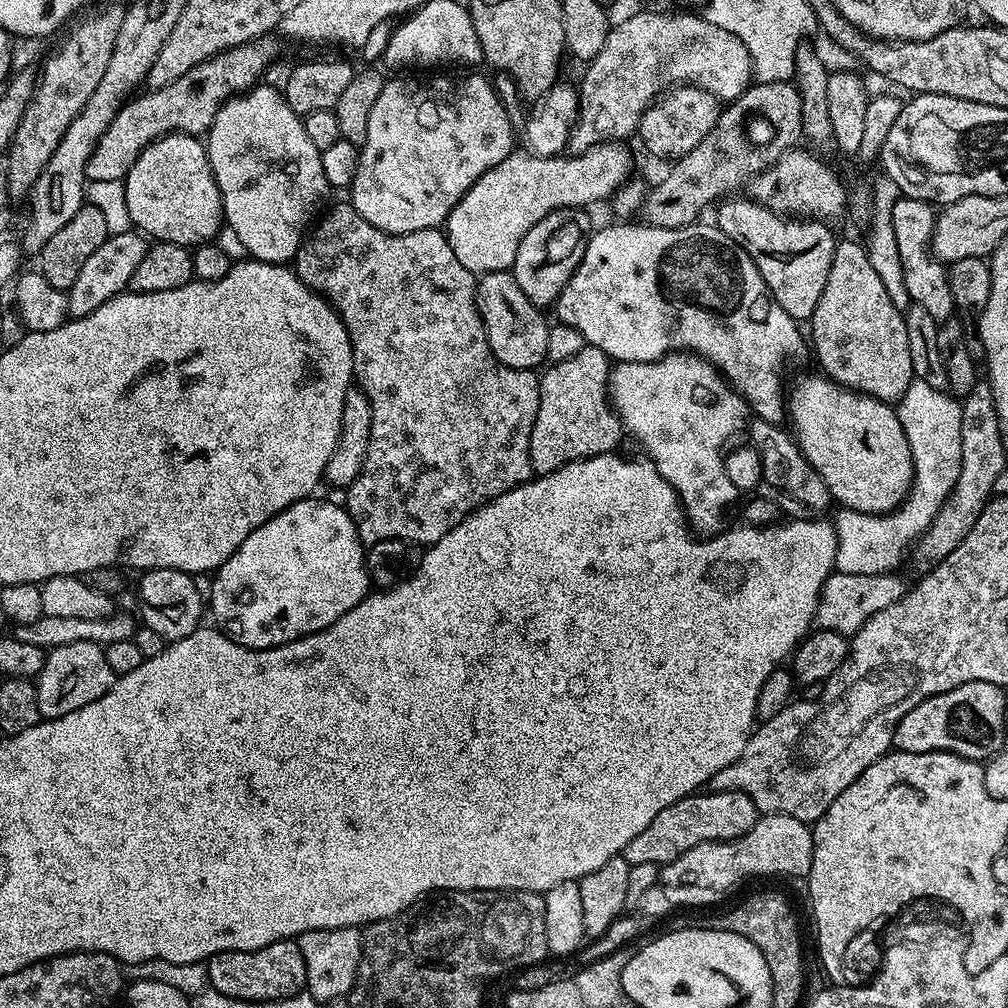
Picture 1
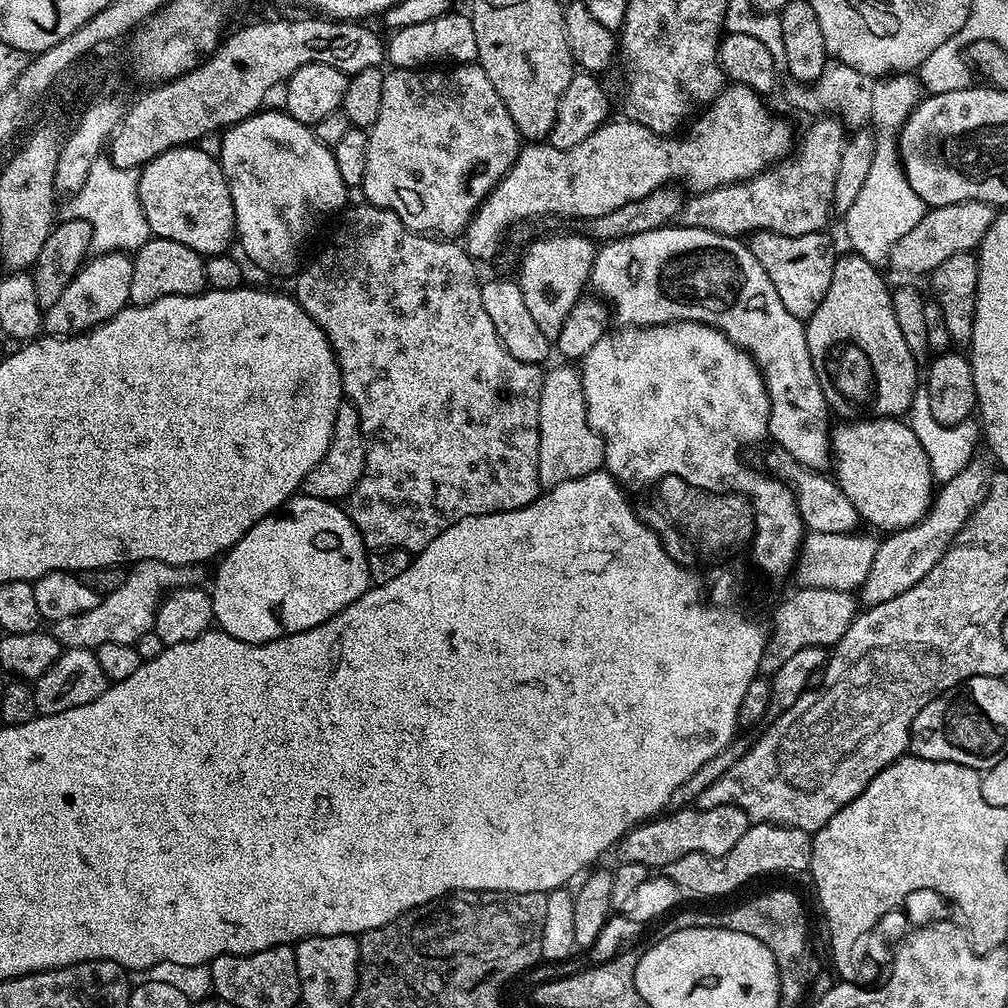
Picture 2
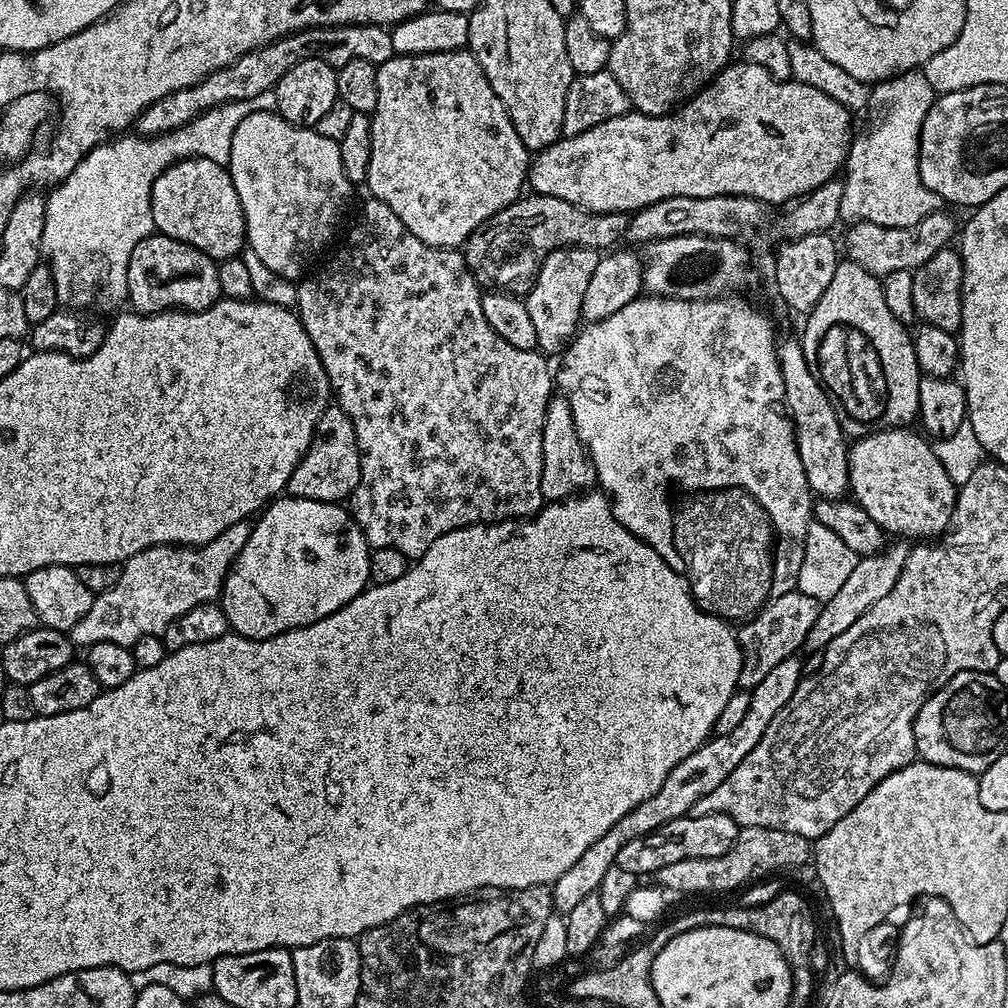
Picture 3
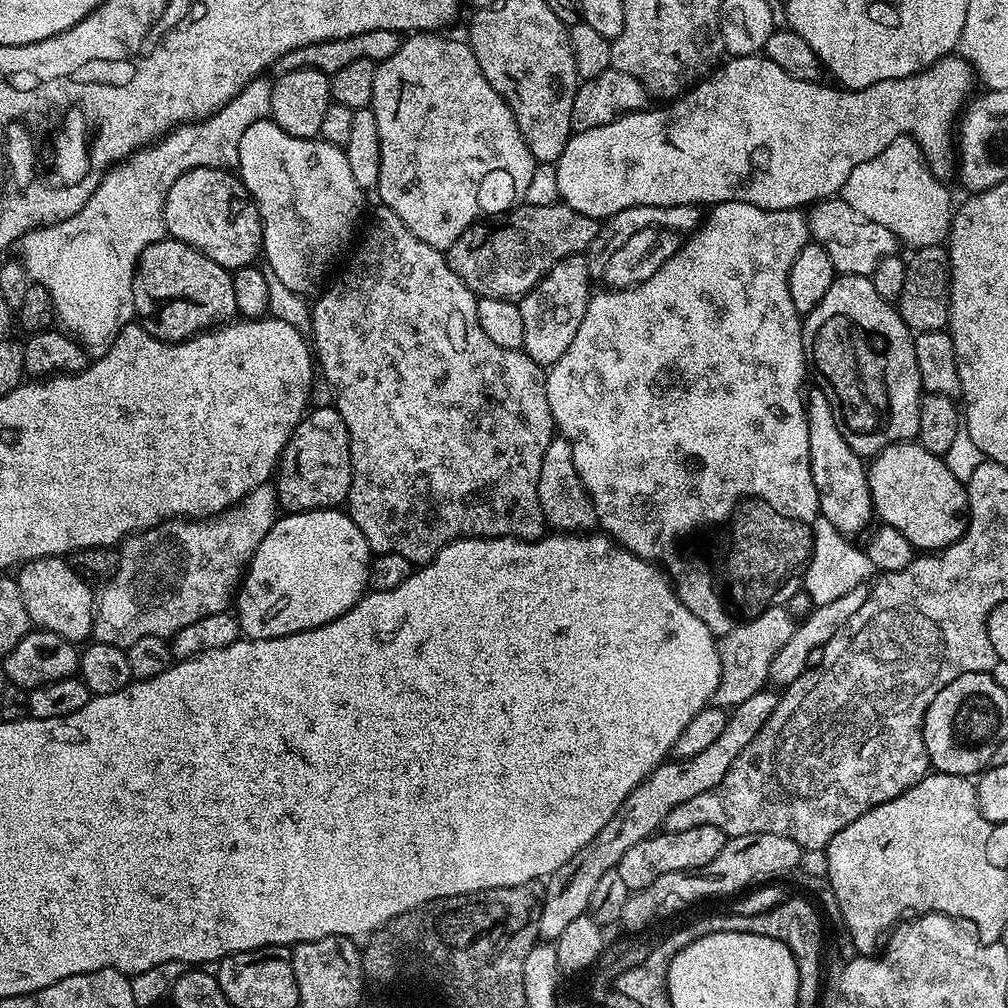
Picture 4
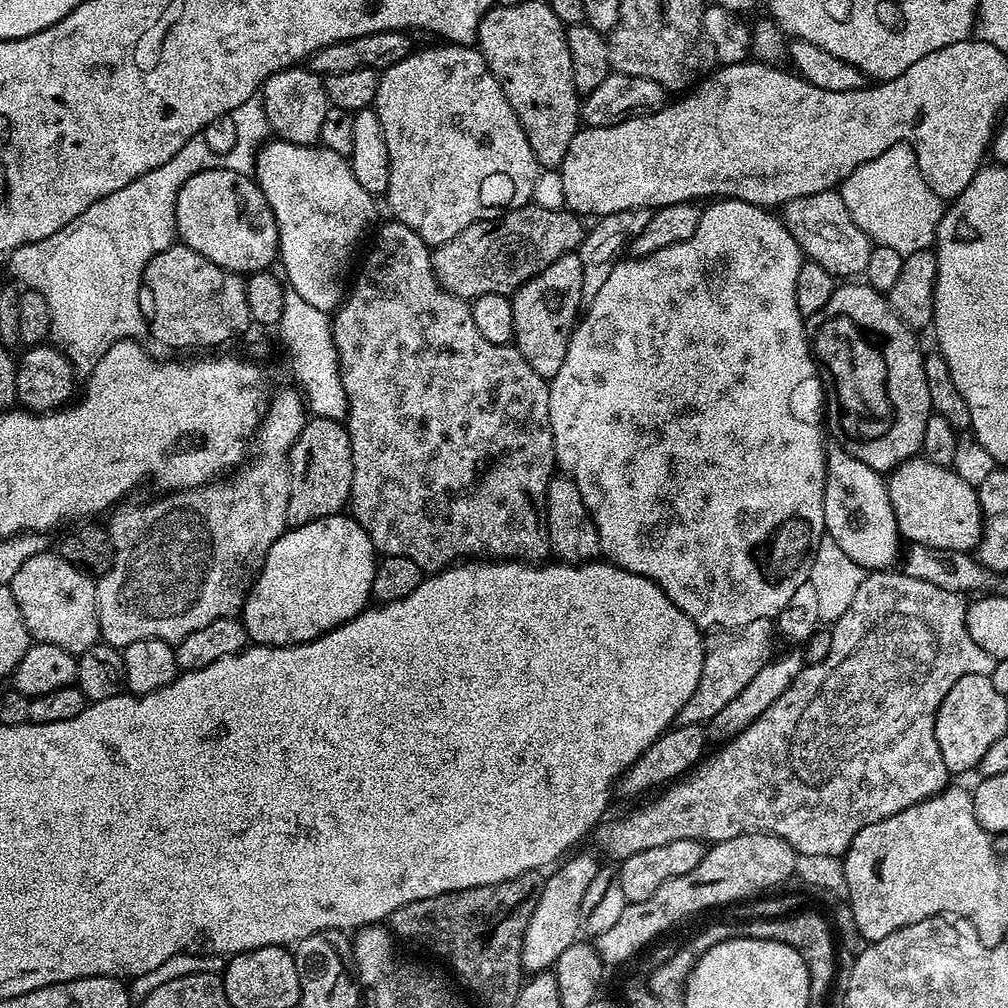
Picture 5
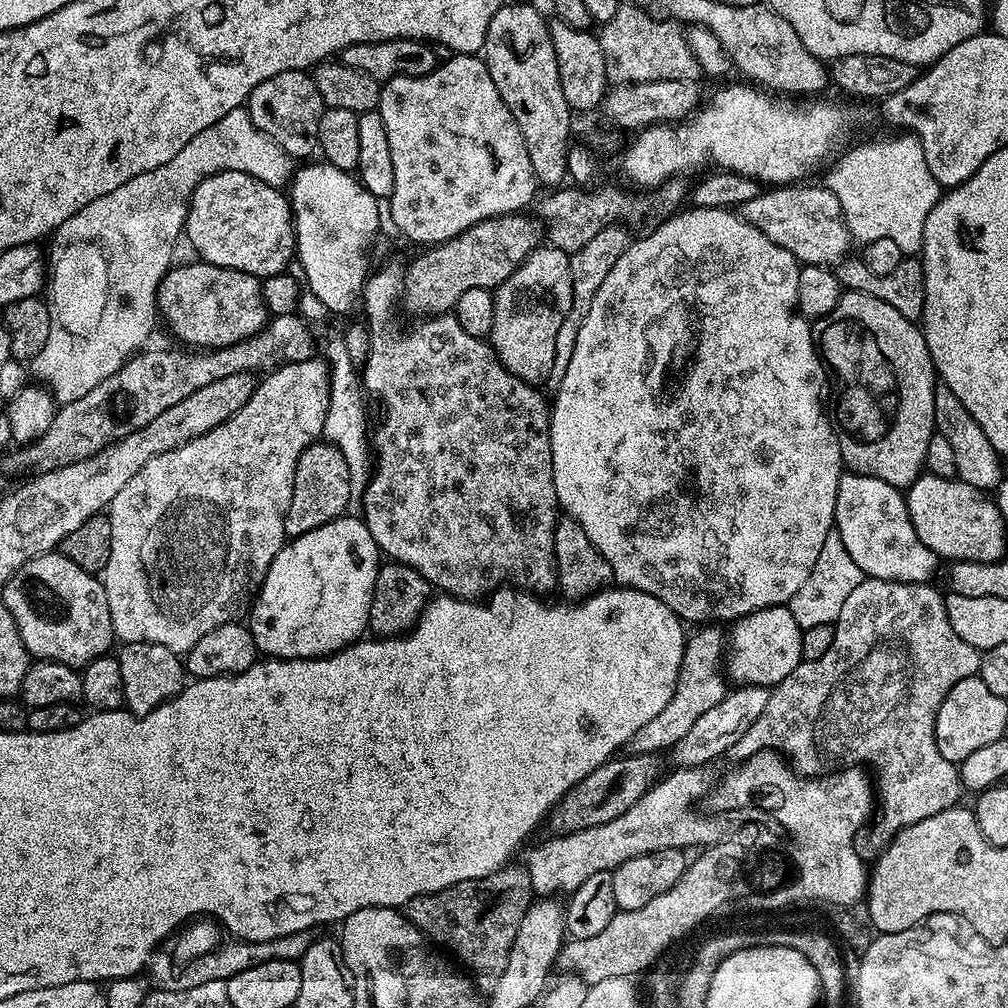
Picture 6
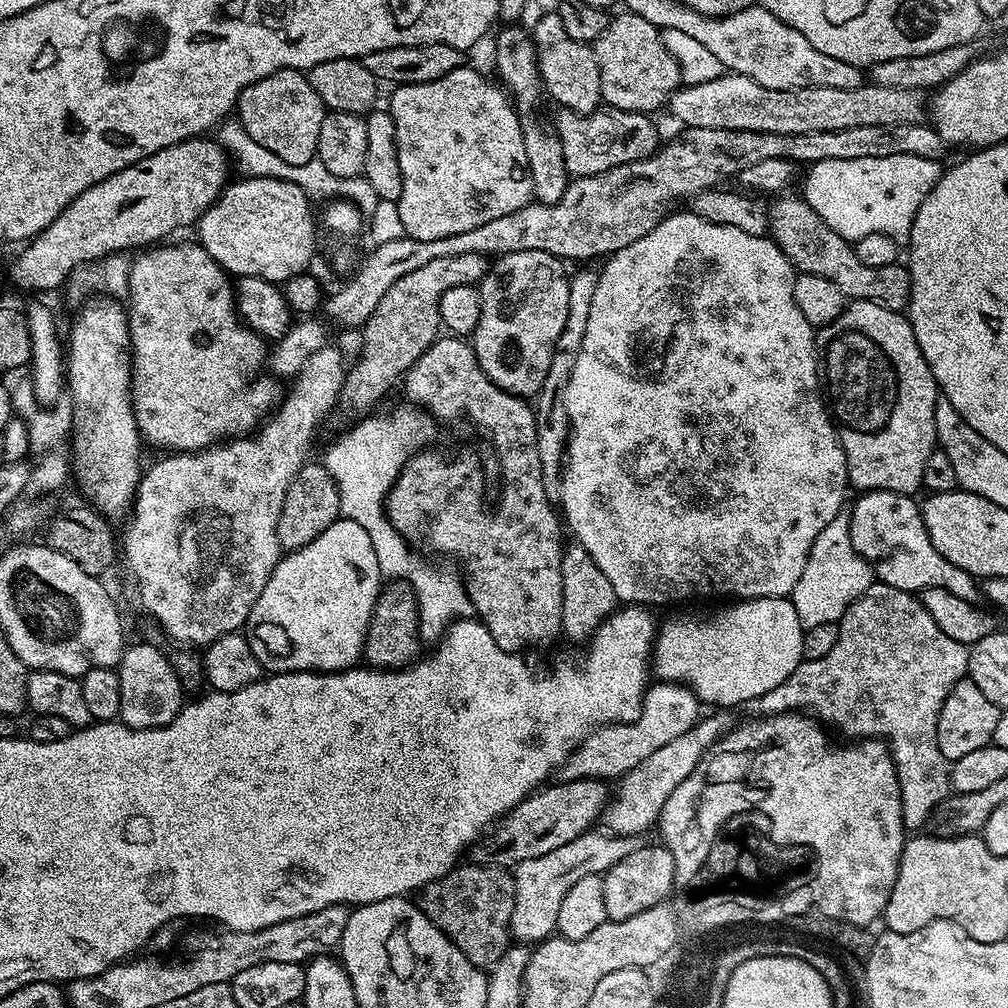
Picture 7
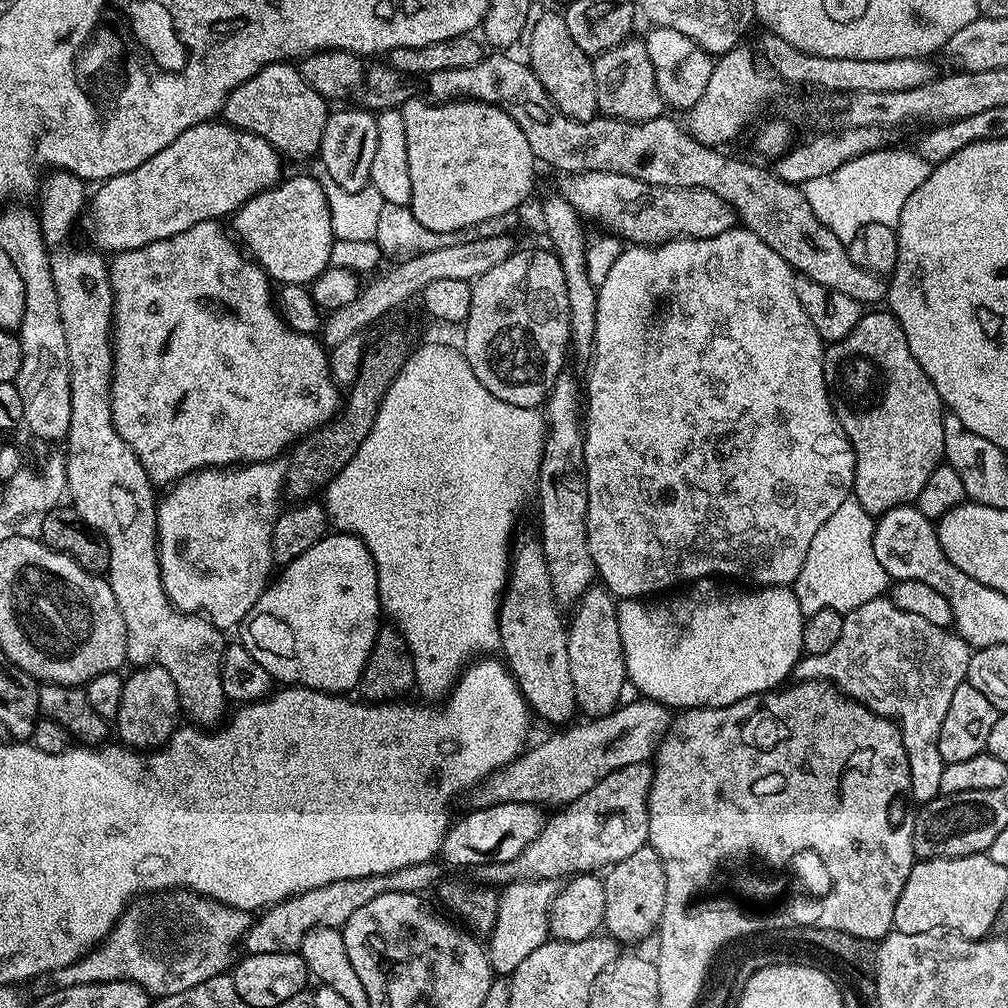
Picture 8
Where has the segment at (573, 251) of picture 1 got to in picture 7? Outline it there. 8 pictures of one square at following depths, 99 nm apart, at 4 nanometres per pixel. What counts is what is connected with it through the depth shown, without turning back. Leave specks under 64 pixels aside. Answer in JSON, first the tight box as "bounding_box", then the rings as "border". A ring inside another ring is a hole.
{"bounding_box":[470,250,570,397],"border":[[[542,250],[506,252],[489,267],[488,273],[479,282],[482,314],[470,343],[486,378],[515,396],[535,397],[546,382],[546,370],[550,370],[550,358],[554,358],[556,353],[558,334],[562,334],[562,326],[566,326],[570,306],[570,276],[567,271],[564,273],[563,267],[565,265],[559,256],[551,256]]]}

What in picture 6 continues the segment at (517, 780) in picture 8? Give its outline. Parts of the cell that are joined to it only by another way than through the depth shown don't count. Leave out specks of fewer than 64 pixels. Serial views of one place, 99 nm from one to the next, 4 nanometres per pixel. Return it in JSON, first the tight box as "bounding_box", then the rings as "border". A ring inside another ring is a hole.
{"bounding_box":[630,626,726,753],"border":[[[700,626],[696,633],[687,637],[684,646],[684,657],[682,666],[678,674],[678,682],[670,702],[662,710],[658,710],[656,718],[650,718],[638,734],[634,734],[630,745],[632,752],[654,752],[663,753],[670,750],[685,736],[690,726],[706,714],[706,710],[711,710],[713,706],[718,706],[722,698],[726,695],[726,676],[722,671],[722,661],[726,656],[726,636],[719,632],[716,626]]]}

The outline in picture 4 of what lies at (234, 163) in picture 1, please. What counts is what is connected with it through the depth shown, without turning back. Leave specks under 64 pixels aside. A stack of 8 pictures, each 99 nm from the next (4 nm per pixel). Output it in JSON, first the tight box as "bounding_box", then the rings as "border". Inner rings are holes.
{"bounding_box":[235,118,366,294],"border":[[[267,118],[246,126],[238,142],[235,167],[252,201],[258,206],[264,239],[262,256],[268,259],[267,271],[273,272],[278,282],[283,282],[290,290],[301,294],[315,293],[321,287],[320,279],[328,263],[339,254],[340,247],[353,243],[352,231],[364,212],[366,192],[354,182],[354,173],[350,171],[350,162],[346,162],[344,149],[319,138],[294,138],[294,134],[286,134],[282,126]]]}

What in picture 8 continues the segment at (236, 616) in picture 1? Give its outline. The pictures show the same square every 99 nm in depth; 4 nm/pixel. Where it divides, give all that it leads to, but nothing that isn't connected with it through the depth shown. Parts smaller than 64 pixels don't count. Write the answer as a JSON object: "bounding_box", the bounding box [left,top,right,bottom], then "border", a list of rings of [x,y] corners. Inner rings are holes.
{"bounding_box":[238,532,382,694],"border":[[[346,532],[325,535],[306,554],[296,556],[283,565],[284,573],[265,588],[254,602],[250,614],[238,625],[239,643],[243,644],[255,660],[284,686],[313,688],[319,692],[348,694],[359,685],[370,650],[382,627],[382,609],[376,567],[370,550],[356,536]]]}

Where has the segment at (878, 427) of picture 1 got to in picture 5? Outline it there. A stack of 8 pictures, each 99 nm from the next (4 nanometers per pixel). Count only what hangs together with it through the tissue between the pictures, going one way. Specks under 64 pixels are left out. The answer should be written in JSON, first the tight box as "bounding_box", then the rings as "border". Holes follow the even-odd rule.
{"bounding_box":[886,455,984,552],"border":[[[918,455],[887,473],[886,483],[898,530],[908,544],[959,552],[972,552],[979,545],[984,535],[980,493],[970,482],[962,482],[951,468],[934,466],[934,462]]]}

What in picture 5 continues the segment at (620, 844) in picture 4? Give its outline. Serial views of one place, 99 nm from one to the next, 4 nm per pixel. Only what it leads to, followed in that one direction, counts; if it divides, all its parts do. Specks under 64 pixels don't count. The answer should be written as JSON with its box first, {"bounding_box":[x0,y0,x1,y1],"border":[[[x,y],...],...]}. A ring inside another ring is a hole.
{"bounding_box":[520,852,602,973],"border":[[[588,852],[582,853],[581,856],[576,855],[569,855],[555,869],[557,872],[545,879],[544,889],[538,898],[538,906],[534,906],[534,914],[530,914],[530,923],[526,925],[526,934],[522,938],[520,967],[525,973],[549,971],[556,965],[558,958],[562,958],[562,950],[566,950],[566,946],[577,943],[581,935],[582,897],[590,887],[590,882],[594,882],[594,874],[600,872],[602,864]]]}

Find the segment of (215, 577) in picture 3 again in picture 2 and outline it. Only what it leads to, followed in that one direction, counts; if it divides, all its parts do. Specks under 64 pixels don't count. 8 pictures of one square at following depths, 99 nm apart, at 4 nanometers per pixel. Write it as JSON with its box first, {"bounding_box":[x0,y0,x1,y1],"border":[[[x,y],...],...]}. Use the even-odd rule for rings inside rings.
{"bounding_box":[50,560,201,650],"border":[[[144,560],[141,564],[133,564],[127,569],[122,586],[114,590],[114,594],[105,596],[94,606],[94,610],[86,610],[81,616],[71,616],[55,621],[50,631],[53,638],[60,643],[61,649],[90,648],[95,650],[102,642],[122,642],[135,644],[136,640],[153,631],[156,622],[156,611],[161,600],[173,588],[187,588],[195,585],[201,569],[196,566],[177,566]]]}

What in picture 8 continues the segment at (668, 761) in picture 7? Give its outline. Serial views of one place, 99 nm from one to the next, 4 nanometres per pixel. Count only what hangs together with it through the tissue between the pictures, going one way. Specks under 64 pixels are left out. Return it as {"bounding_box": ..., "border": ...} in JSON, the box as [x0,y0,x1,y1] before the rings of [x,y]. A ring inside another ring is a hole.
{"bounding_box":[475,762,653,886],"border":[[[645,762],[622,766],[622,770],[606,774],[598,786],[563,805],[553,818],[551,815],[538,838],[534,838],[518,858],[510,862],[483,864],[475,869],[475,879],[489,886],[512,884],[515,880],[559,881],[560,876],[571,878],[577,874],[596,874],[622,862],[622,858],[630,858],[634,850],[642,850],[648,844],[648,795],[652,789],[653,771],[653,765]]]}

